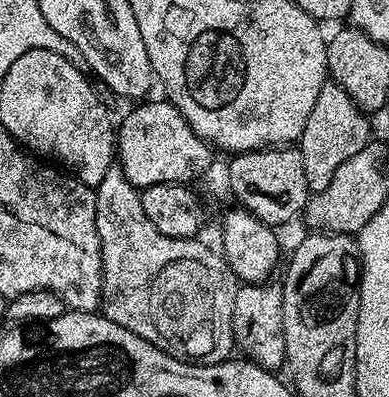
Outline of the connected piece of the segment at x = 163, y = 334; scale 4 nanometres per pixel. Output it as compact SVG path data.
M112 165L109 173L105 173L105 181L94 188L94 193L103 266L102 314L186 363L220 363L232 358L236 346L231 318L241 281L229 269L222 254L216 248L214 251L199 243L198 238L174 239L161 234L157 225L145 217L145 209L141 209L140 188L134 187L117 165Z

